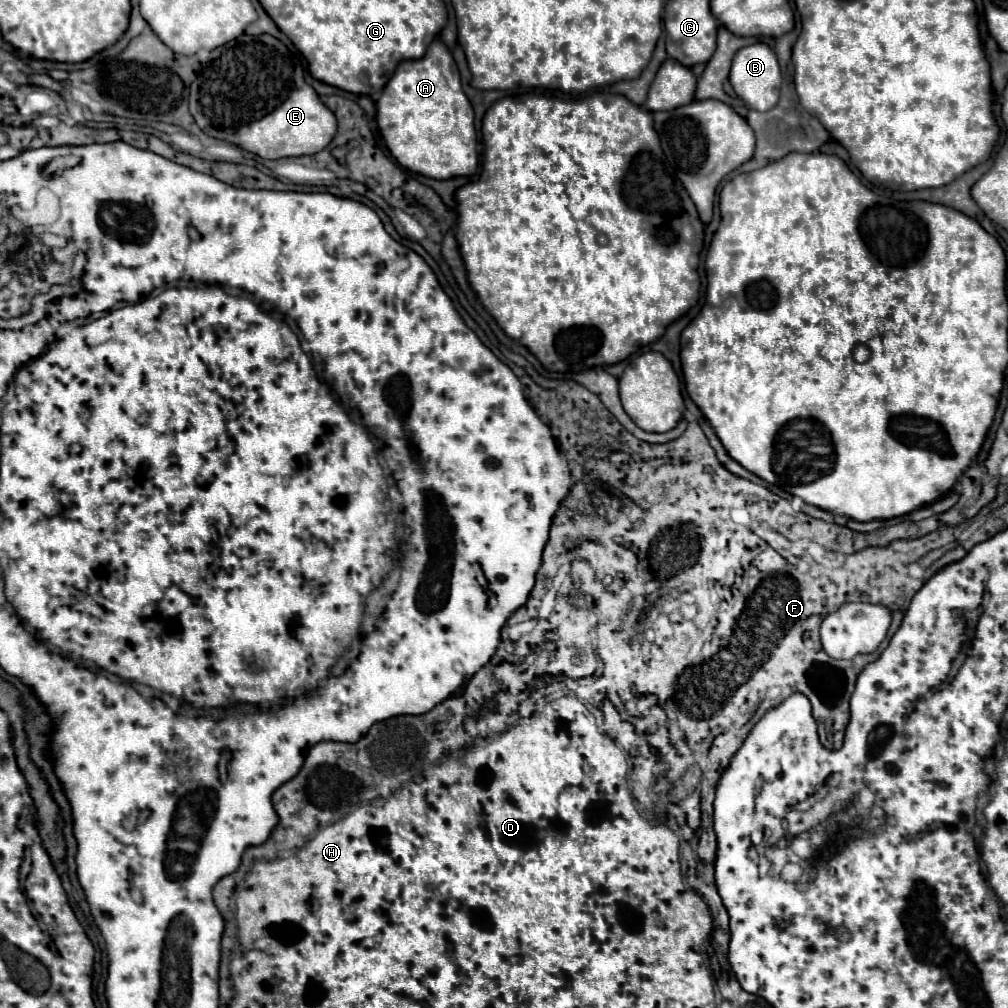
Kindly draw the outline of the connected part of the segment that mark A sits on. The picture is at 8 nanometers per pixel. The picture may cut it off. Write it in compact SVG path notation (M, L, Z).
M436 39L432 41L428 53L420 61L404 61L398 65L396 73L382 89L376 101L376 121L382 133L382 139L392 153L392 157L406 169L432 177L432 179L452 179L452 177L470 177L478 169L476 153L476 129L474 129L474 111L468 97L462 91L460 73L454 69L456 63L448 53L446 45Z

